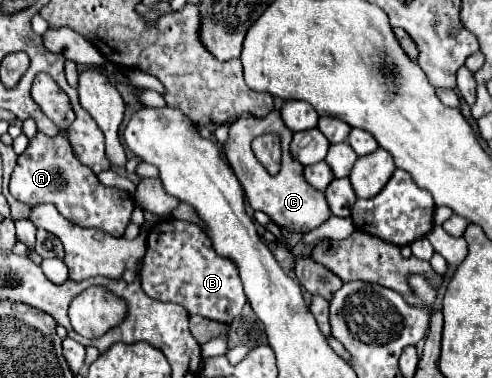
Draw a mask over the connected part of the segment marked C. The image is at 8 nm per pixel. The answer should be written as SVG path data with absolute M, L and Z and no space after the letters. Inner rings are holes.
M271 110L271 114L267 114L265 118L241 116L241 118L231 122L229 140L223 144L223 152L227 154L227 162L233 166L237 178L241 180L243 190L245 190L245 198L253 210L265 212L277 226L287 228L291 232L309 232L309 230L321 226L331 216L331 210L325 202L323 192L313 190L313 186L309 186L305 182L303 166L291 158L291 154L289 154L291 136L293 136L293 132L283 124L279 110ZM267 132L277 134L281 138L283 158L281 158L281 172L277 176L269 176L269 172L257 162L257 158L251 150L253 138L267 134Z

